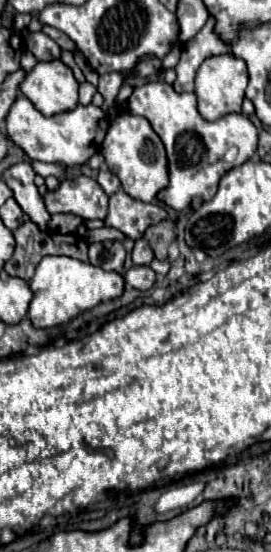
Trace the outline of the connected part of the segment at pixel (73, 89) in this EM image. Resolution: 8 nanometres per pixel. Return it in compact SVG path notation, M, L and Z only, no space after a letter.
M51 59L37 63L27 73L21 93L49 117L71 111L77 105L77 87L73 71L61 59Z

